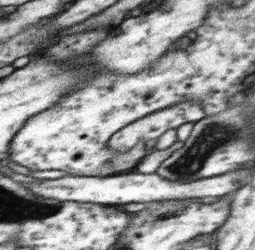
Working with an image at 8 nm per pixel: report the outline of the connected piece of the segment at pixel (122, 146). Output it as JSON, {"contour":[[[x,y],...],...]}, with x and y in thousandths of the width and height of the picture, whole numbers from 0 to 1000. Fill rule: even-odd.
{"contour":[[[714,404],[486,500],[486,512],[443,532],[420,580],[451,612],[498,612],[549,564],[612,564],[643,524],[690,516],[714,492],[761,492],[796,468],[800,436],[784,404]]]}

